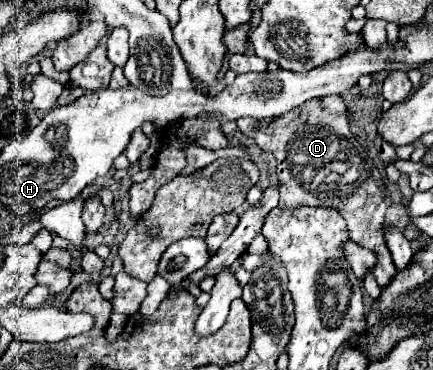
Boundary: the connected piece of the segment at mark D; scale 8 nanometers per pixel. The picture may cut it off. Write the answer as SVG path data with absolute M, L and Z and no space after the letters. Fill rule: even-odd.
M324 97L312 99L292 113L272 119L268 125L260 125L258 119L238 119L238 129L254 139L260 149L276 157L276 175L280 181L280 207L316 205L332 207L346 219L350 239L366 249L380 253L380 265L372 271L378 285L384 289L396 275L396 265L384 241L384 211L390 207L388 191L384 189L374 165L368 165L368 153L350 133L344 99Z

